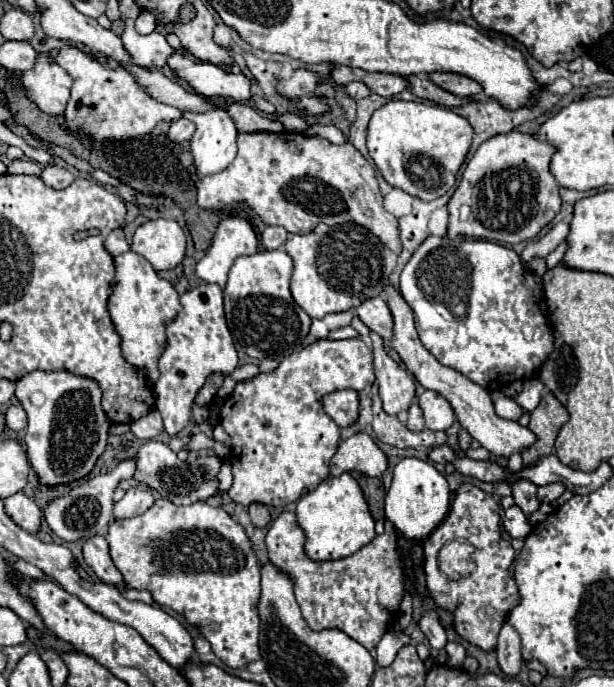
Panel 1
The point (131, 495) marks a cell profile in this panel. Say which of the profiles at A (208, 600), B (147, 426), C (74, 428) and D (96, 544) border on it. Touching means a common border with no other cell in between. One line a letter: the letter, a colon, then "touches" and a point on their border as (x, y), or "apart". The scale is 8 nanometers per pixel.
A: touches (139, 514)
B: apart
C: apart
D: apart

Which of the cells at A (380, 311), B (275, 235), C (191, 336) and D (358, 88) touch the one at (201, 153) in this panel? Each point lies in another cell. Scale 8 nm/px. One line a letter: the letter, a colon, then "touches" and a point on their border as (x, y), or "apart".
A: apart
B: apart
C: apart
D: apart

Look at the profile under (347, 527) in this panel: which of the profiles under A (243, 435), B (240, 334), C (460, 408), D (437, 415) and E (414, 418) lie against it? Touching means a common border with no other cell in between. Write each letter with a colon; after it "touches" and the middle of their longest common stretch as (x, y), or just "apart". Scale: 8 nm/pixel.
A: touches (312, 489)
B: apart
C: apart
D: apart
E: apart

